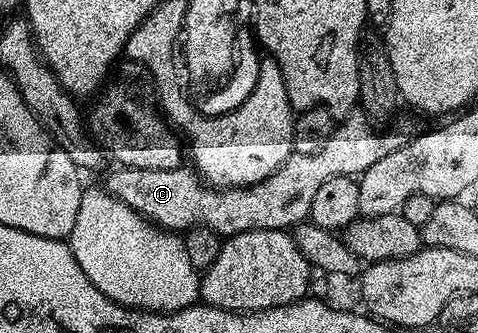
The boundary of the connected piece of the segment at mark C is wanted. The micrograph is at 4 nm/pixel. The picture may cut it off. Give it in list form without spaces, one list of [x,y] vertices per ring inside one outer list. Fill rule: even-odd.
[[[353,111],[337,123],[334,134],[330,134],[326,146],[322,146],[318,154],[293,154],[274,174],[270,174],[270,178],[248,188],[213,190],[188,166],[174,170],[120,166],[102,184],[114,198],[126,202],[126,206],[157,228],[177,234],[184,234],[200,225],[207,225],[221,238],[250,230],[292,230],[309,219],[314,194],[318,194],[319,188],[329,178],[359,177],[360,173],[370,170],[378,158],[386,158],[386,154],[400,147],[401,137],[383,136],[372,127],[373,121],[363,111]]]

